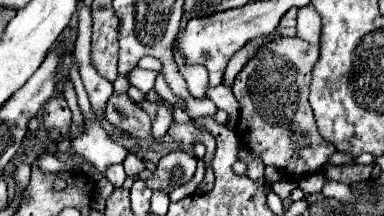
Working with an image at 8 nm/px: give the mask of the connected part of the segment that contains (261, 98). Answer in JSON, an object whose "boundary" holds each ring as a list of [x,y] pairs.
{"boundary":[[[276,36],[248,60],[232,84],[234,96],[242,106],[236,126],[238,140],[256,152],[266,166],[276,166],[288,180],[298,180],[318,170],[336,152],[336,148],[320,136],[308,102],[316,60],[318,46],[306,44],[306,40],[300,38]]]}

